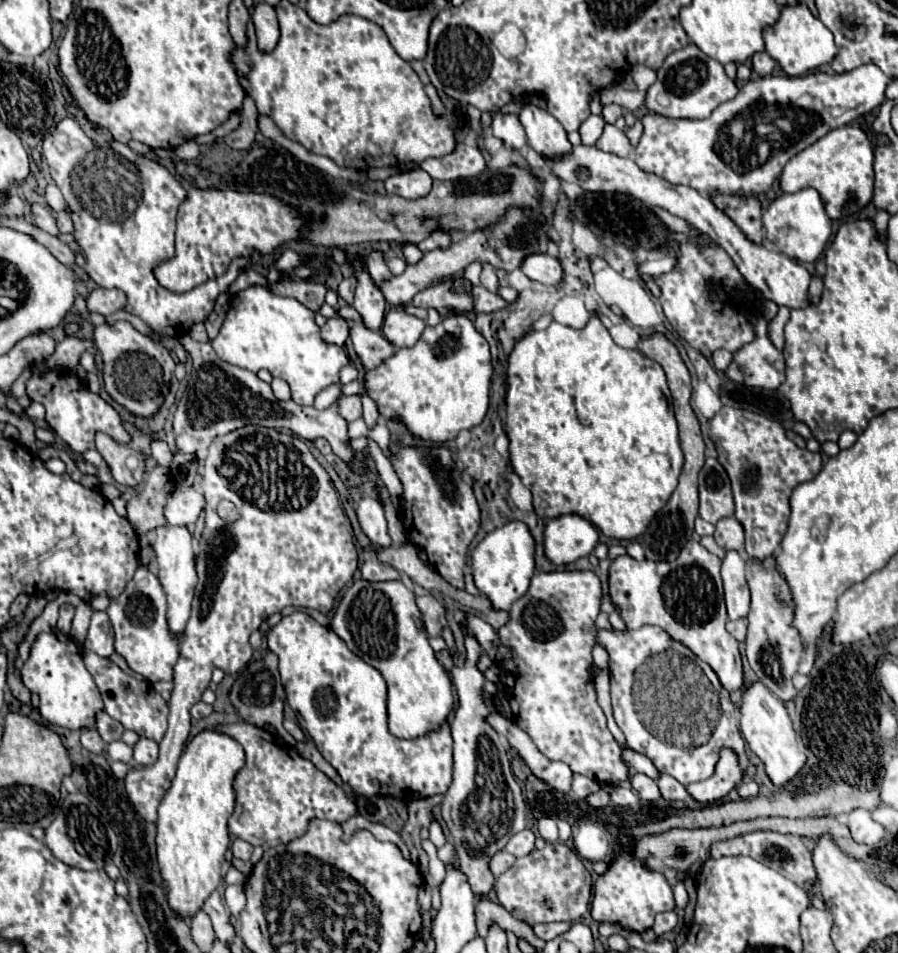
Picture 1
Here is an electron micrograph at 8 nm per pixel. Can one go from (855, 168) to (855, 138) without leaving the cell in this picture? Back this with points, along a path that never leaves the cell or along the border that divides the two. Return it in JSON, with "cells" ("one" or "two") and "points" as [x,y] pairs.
{"cells":"one","points":[[845,153]]}

